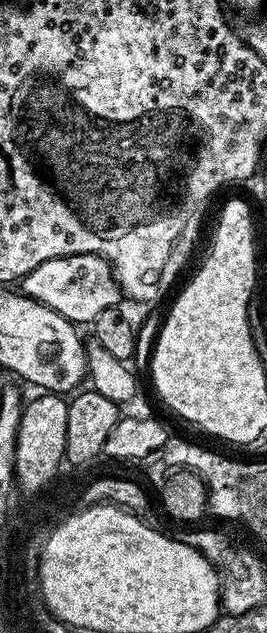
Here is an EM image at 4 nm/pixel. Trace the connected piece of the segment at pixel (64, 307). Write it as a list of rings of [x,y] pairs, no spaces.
[[[97,253],[46,259],[46,263],[34,267],[34,271],[24,276],[22,292],[30,299],[58,311],[58,315],[73,323],[95,322],[96,317],[106,311],[106,307],[114,307],[122,300],[120,285],[112,273],[111,265]]]

